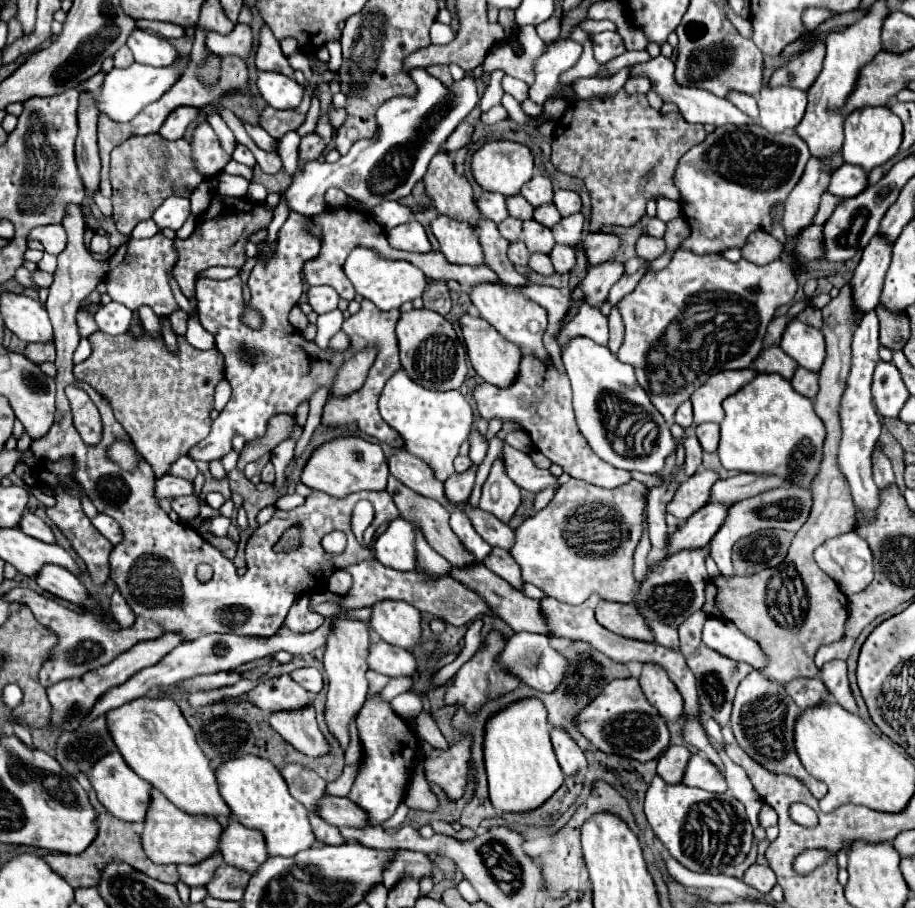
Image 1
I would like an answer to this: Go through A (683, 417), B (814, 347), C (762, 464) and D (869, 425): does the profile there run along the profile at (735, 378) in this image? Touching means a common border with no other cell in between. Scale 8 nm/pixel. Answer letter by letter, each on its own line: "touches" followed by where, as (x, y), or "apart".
A: touches (692, 414)
B: apart
C: touches (731, 395)
D: apart

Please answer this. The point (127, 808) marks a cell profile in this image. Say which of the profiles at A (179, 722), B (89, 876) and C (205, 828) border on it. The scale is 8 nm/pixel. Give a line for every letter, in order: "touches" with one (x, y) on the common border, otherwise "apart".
A: touches (132, 769)
B: touches (121, 819)
C: touches (148, 807)

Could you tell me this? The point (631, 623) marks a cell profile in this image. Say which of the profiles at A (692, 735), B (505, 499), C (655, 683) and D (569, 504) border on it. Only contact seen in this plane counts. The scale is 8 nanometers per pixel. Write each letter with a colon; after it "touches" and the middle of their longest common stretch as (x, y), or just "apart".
A: touches (613, 631)
B: apart
C: apart
D: touches (615, 601)

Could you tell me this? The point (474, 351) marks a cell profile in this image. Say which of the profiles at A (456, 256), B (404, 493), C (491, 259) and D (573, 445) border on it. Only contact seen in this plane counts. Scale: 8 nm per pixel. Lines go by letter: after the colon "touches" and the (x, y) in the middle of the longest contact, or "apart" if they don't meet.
A: apart
B: apart
C: apart
D: touches (512, 382)

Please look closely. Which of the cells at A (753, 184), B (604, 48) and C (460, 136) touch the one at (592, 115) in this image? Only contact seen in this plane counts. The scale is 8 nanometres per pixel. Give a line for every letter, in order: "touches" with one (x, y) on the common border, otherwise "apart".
A: touches (678, 162)
B: apart
C: apart

